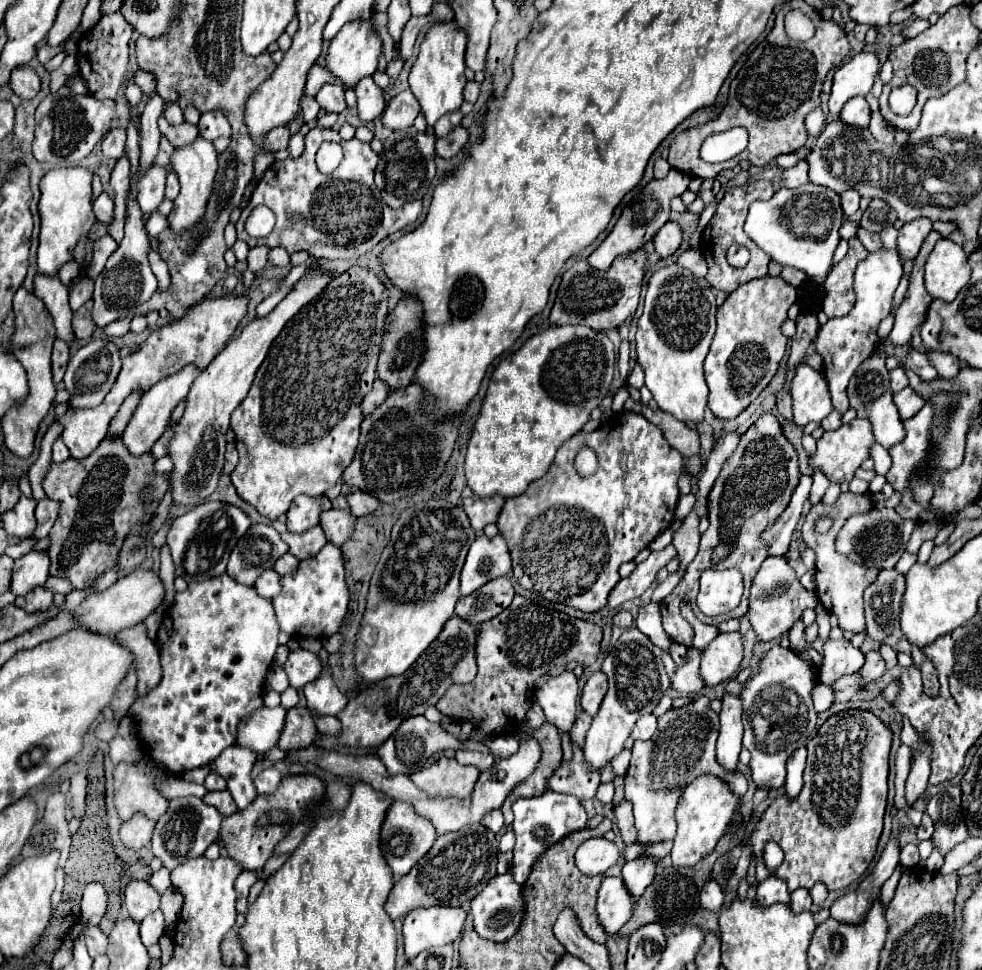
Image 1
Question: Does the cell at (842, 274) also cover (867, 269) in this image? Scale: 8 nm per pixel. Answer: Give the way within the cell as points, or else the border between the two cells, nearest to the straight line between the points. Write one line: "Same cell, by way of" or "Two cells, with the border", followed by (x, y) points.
Two cells, with the border (830, 318), (844, 317), (852, 311), (852, 308), (854, 307), (856, 301), (856, 295), (854, 292), (854, 274), (857, 265), (868, 255), (868, 252)

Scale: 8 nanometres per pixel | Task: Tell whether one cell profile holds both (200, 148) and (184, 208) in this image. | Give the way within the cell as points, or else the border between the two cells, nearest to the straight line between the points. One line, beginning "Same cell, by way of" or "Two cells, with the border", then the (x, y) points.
Same cell, by way of (206, 163), (190, 196)

